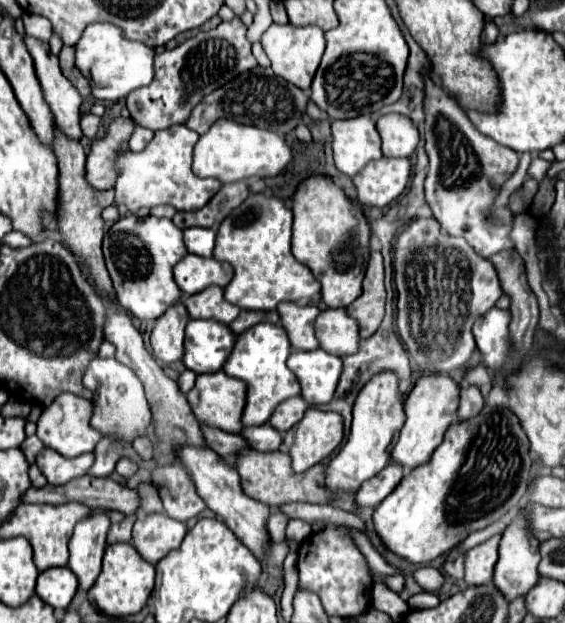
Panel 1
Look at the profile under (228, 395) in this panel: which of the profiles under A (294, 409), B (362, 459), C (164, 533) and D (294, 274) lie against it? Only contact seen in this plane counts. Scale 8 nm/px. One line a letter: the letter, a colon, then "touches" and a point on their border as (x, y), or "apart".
A: apart
B: apart
C: apart
D: apart

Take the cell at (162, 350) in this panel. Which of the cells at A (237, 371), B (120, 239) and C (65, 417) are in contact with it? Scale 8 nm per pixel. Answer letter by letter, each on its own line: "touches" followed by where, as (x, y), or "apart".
A: apart
B: touches (166, 310)
C: apart

